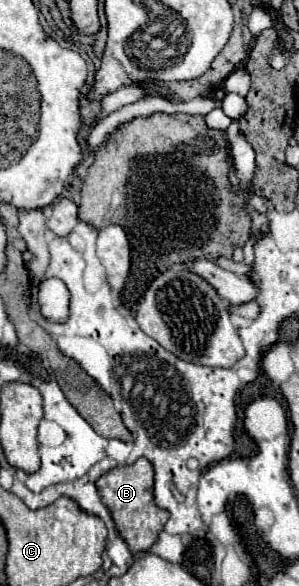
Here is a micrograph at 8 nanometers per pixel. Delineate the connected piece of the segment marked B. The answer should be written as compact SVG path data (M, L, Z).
M139 458L137 462L133 462L129 466L117 466L117 468L109 470L107 474L103 474L97 480L99 496L101 496L103 504L111 510L115 526L121 532L123 540L129 544L129 550L133 554L145 552L157 540L159 532L163 530L163 526L169 518L169 512L155 504L153 476L155 476L155 472L153 472L151 462L147 462L147 458Z

